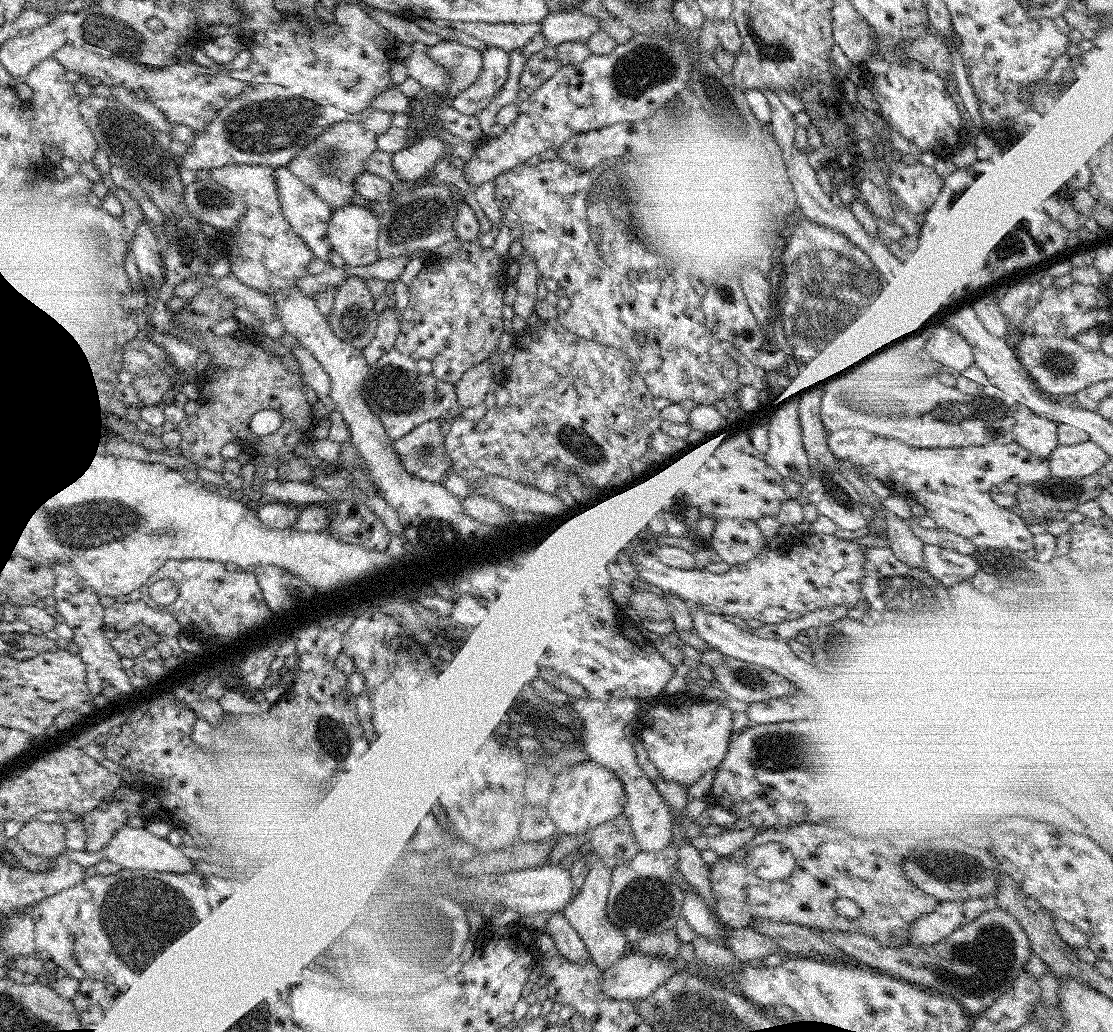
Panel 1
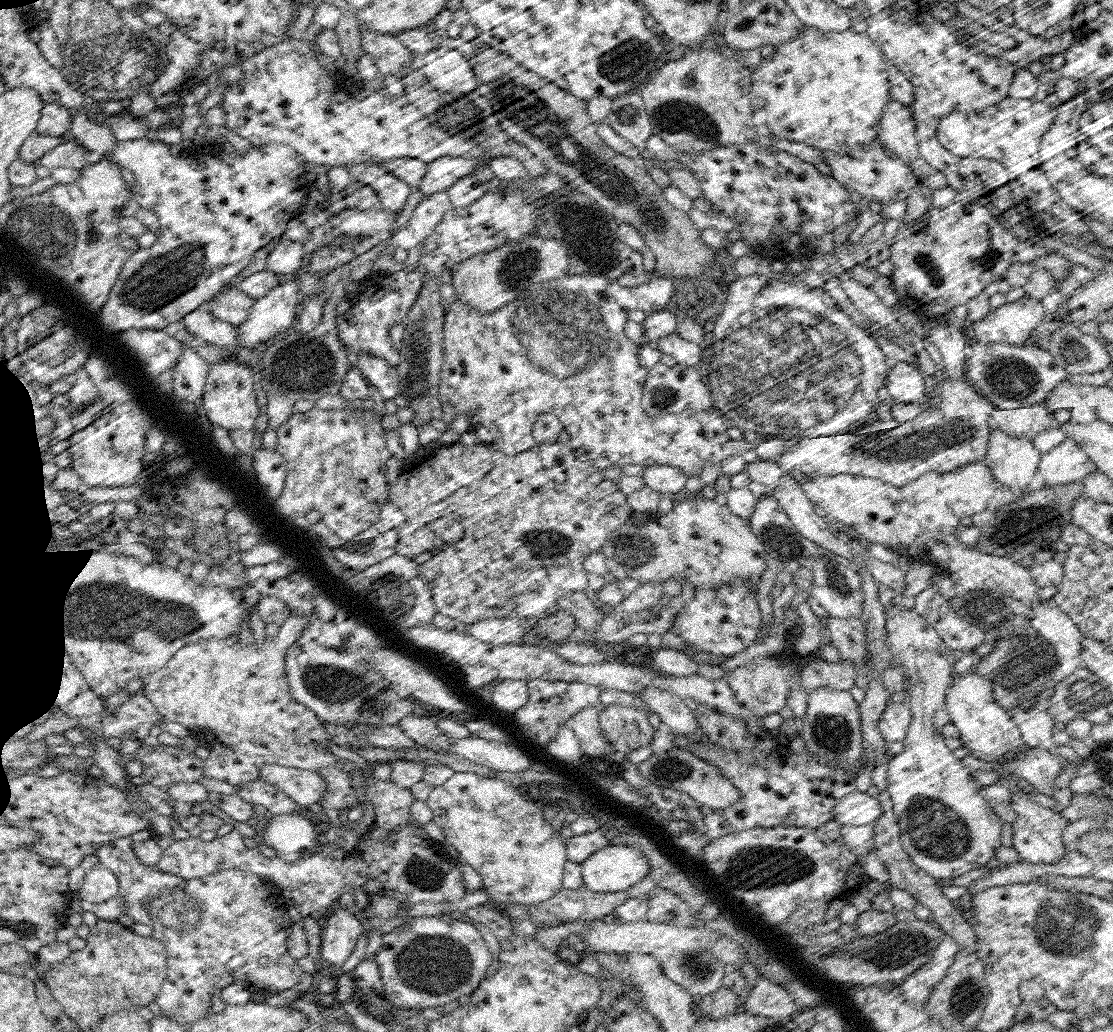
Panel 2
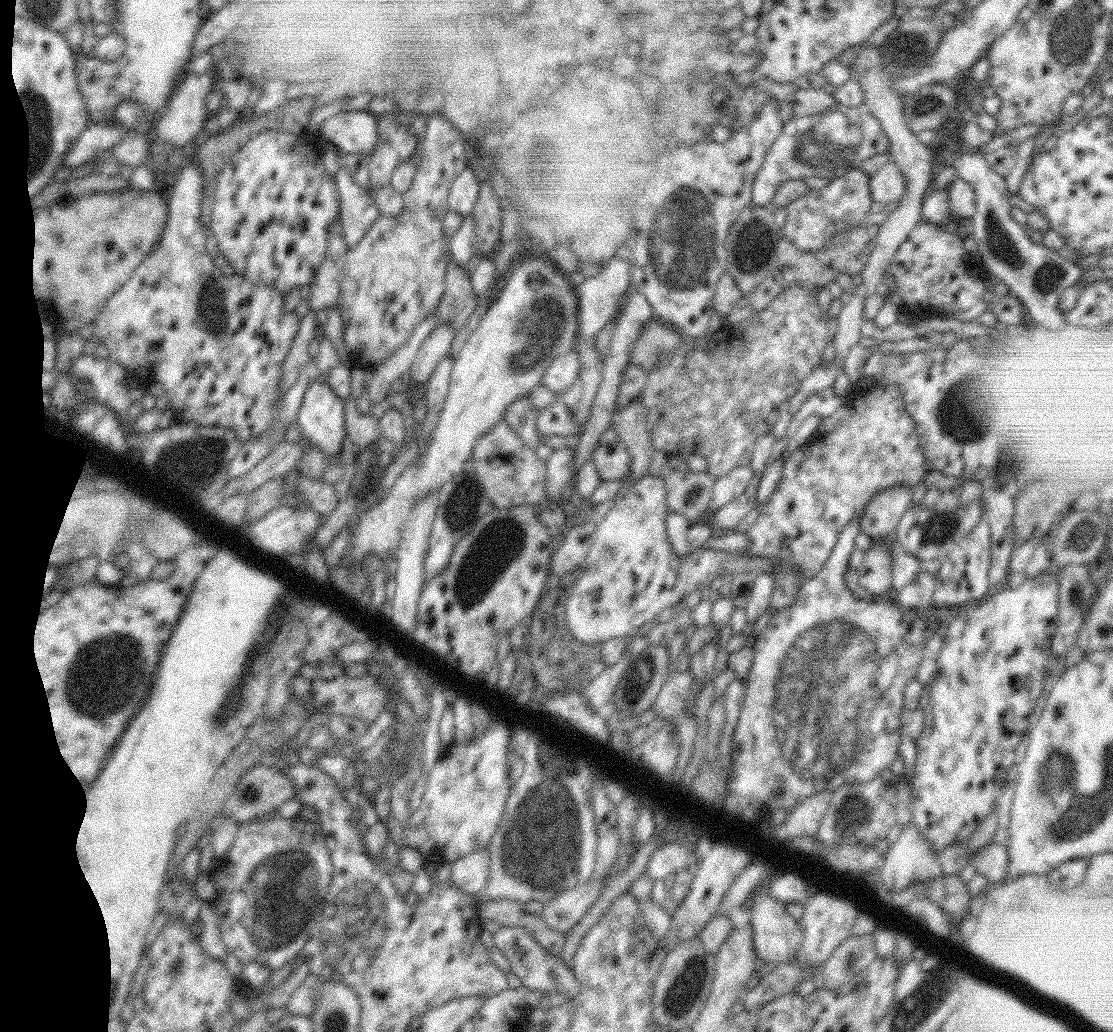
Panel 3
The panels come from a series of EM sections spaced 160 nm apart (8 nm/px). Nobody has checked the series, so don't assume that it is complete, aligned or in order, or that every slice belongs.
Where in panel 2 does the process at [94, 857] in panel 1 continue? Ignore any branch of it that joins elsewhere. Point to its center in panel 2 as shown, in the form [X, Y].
[255, 1021]

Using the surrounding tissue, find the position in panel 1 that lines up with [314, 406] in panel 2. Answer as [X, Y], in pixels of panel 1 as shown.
[442, 255]

